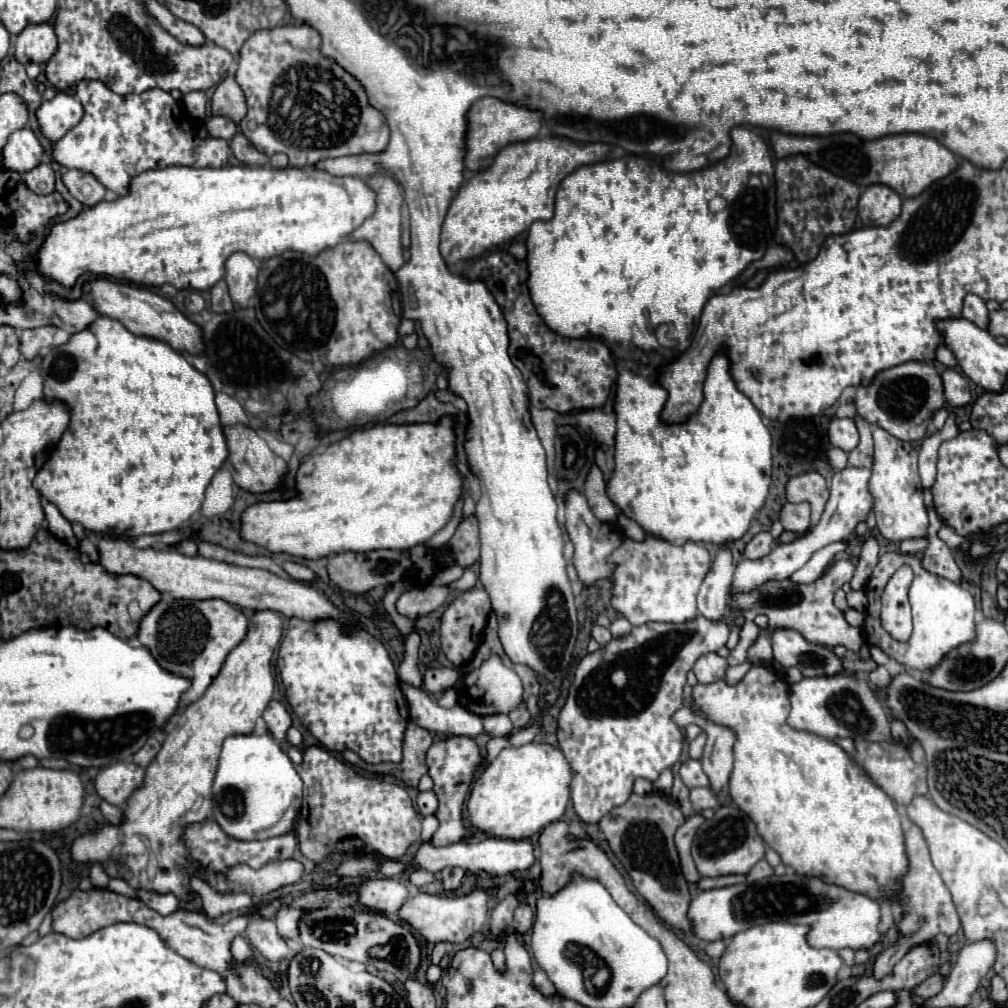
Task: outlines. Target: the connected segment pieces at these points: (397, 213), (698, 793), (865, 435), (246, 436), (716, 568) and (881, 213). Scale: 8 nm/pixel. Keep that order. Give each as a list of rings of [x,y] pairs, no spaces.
[[[379,172],[373,178],[367,180],[369,188],[377,194],[377,210],[373,212],[373,216],[369,216],[363,226],[355,228],[349,234],[349,240],[353,242],[369,242],[375,252],[381,256],[381,260],[393,270],[397,272],[403,266],[403,256],[401,256],[401,204],[403,204],[403,192],[397,184],[395,178],[391,178],[391,174],[387,172]]]
[[[693,788],[691,790],[691,806],[695,810],[715,808],[713,804],[717,804],[717,800],[715,800],[715,794],[709,788]]]
[[[855,418],[861,440],[855,450],[849,452],[849,466],[853,468],[871,468],[873,466],[873,438],[871,438],[871,424],[865,422],[863,418]]]
[[[237,424],[237,426],[229,426],[225,428],[225,438],[227,438],[227,448],[229,448],[229,456],[225,460],[225,468],[231,472],[233,482],[247,492],[269,492],[269,490],[279,490],[283,486],[283,474],[287,474],[287,462],[279,456],[275,456],[269,446],[265,444],[263,438],[257,436],[255,430]]]
[[[719,550],[697,596],[699,614],[711,622],[719,622],[727,616],[727,596],[731,588],[733,570],[735,566],[731,560],[731,552]]]
[[[873,184],[859,198],[859,218],[865,226],[889,226],[901,214],[901,196],[887,186]]]

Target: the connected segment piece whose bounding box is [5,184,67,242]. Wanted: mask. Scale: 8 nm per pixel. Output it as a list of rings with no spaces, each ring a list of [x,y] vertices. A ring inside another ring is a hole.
[[[23,184],[17,186],[13,192],[9,192],[5,200],[13,210],[11,226],[21,242],[29,240],[29,232],[43,228],[51,218],[67,212],[67,204],[57,192],[39,196],[29,188],[25,188]]]

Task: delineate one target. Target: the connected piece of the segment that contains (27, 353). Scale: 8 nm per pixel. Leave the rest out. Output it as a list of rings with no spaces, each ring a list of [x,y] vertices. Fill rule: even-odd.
[[[43,326],[43,328],[33,328],[33,330],[23,330],[19,334],[19,352],[25,360],[33,360],[35,356],[39,356],[39,352],[47,346],[51,346],[55,328],[53,326]]]

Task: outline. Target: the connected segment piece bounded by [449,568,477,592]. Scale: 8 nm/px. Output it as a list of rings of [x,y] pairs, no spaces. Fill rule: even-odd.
[[[467,568],[467,570],[463,572],[463,576],[461,576],[459,580],[455,580],[455,582],[451,582],[449,586],[451,586],[451,590],[455,590],[455,592],[465,592],[465,590],[473,588],[475,582],[477,582],[477,574],[475,574],[471,568]]]

